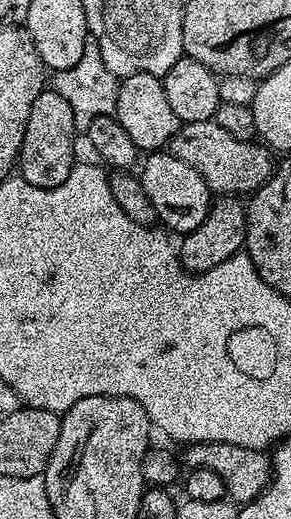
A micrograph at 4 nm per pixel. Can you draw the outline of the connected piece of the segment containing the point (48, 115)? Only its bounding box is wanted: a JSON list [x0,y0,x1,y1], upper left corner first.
[17,90,76,188]

